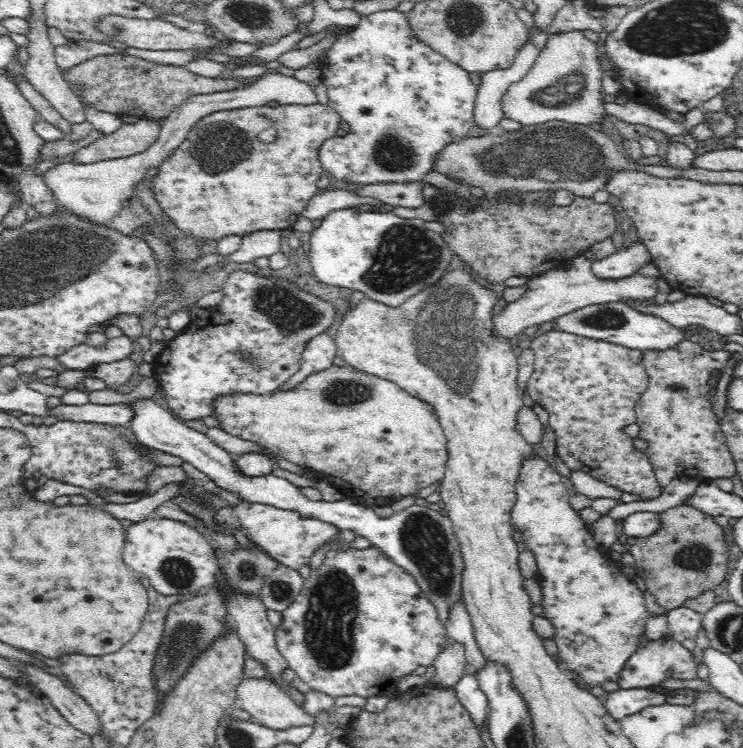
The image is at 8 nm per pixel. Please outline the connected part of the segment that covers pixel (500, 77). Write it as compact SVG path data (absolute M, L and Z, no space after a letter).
M530 40L518 50L517 55L508 68L496 68L482 72L480 86L474 96L474 124L480 125L483 132L496 127L499 121L506 117L500 105L500 96L507 92L511 83L520 81L530 70L532 62L536 60L540 49Z

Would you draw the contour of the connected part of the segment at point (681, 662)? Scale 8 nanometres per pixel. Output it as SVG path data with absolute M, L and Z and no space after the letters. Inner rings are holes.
M671 636L664 638L664 640L648 639L640 650L634 656L630 656L630 660L626 662L626 668L622 670L618 684L622 688L654 689L670 678L676 678L676 680L697 678L697 667L692 652L683 644L676 642Z

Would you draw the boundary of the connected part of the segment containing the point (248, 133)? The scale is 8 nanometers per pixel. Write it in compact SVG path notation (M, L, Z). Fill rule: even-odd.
M312 102L312 104L278 104L266 105L266 106L242 106L242 108L226 108L215 109L214 112L207 113L206 116L200 116L198 120L194 122L187 129L186 138L176 146L176 148L170 149L158 162L158 172L152 176L150 180L150 188L154 192L154 198L158 202L158 206L164 210L164 214L174 222L174 226L178 230L182 230L184 234L188 236L194 236L194 238L208 238L208 239L222 239L230 234L248 234L248 232L254 232L254 230L285 230L291 228L292 221L296 220L298 215L309 204L309 201L320 190L318 188L319 177L325 172L324 167L320 165L318 161L318 153L316 148L325 139L332 139L336 137L337 130L343 126L341 116L331 107L331 105L322 105L319 102ZM262 116L266 118L274 128L276 128L276 142L272 144L266 144L258 138L258 134L254 134L254 128L252 124L256 124L256 118Z

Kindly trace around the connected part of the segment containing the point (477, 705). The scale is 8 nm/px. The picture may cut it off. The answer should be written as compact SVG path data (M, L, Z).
M467 669L468 674L460 678L458 684L454 684L456 698L468 710L473 721L479 729L484 729L486 725L486 714L488 714L488 700L484 691L480 687L480 681L475 672Z

